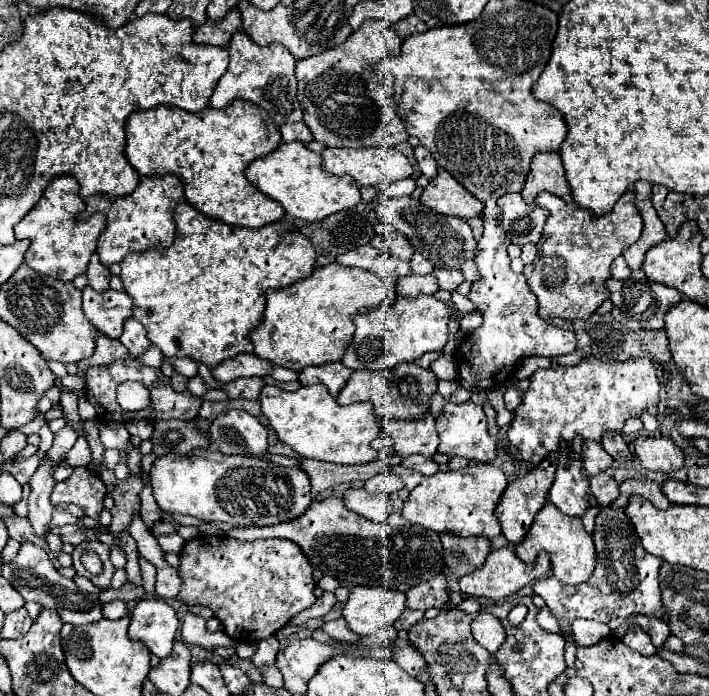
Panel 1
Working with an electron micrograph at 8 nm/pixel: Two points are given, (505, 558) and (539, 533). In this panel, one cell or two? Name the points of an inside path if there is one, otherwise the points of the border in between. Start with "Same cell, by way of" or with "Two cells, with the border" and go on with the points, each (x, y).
Two cells, with the border (513, 547), (517, 557), (523, 563), (527, 563), (527, 565), (536, 563), (538, 556), (542, 552), (547, 552), (548, 556), (550, 556), (552, 570)

